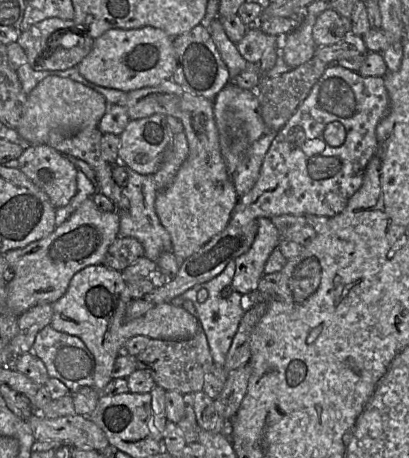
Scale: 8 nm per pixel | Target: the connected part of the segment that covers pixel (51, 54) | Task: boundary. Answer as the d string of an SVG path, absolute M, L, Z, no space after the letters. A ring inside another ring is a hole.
M56 17L45 19L22 31L17 42L22 47L28 58L28 64L37 71L66 70L77 66L92 49L94 39L78 28L72 19L64 20ZM69 30L81 34L81 38L71 38L73 47L63 51L63 40L55 39Z

